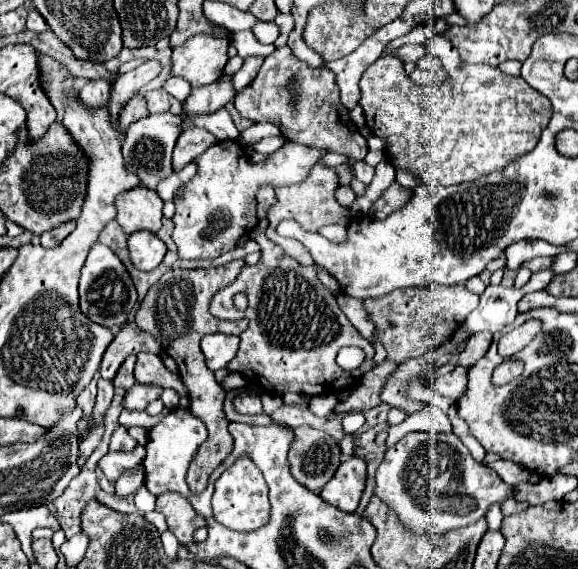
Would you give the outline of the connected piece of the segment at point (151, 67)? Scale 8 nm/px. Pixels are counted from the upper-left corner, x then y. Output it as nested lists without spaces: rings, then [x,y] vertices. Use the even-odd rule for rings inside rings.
[[[147,61],[141,67],[121,75],[115,83],[113,83],[113,93],[111,93],[111,101],[109,101],[109,117],[115,129],[119,129],[119,111],[127,105],[127,101],[143,87],[147,85],[151,79],[155,79],[161,73],[161,63],[159,61]]]

